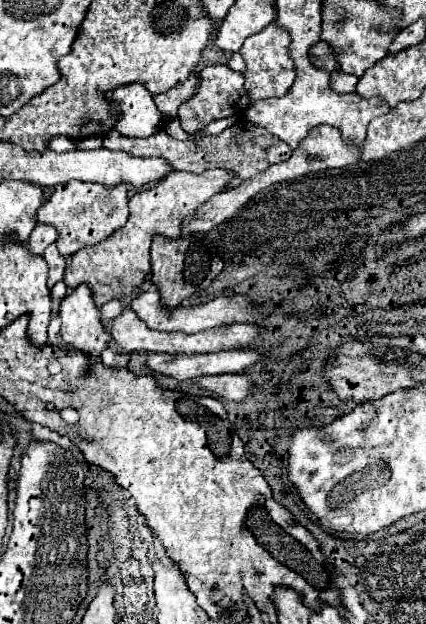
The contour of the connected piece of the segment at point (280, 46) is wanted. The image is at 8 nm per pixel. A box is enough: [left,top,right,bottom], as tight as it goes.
[239,21,295,103]

